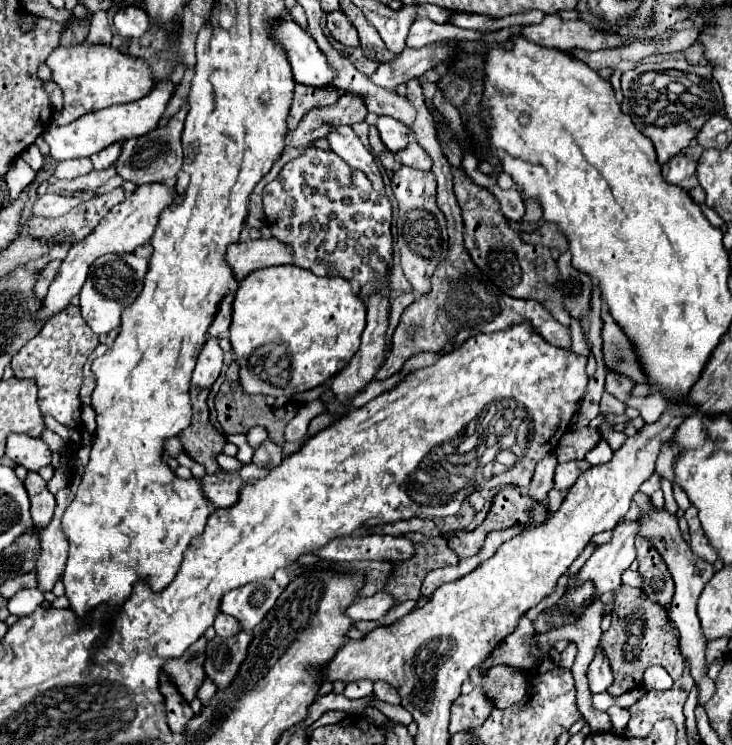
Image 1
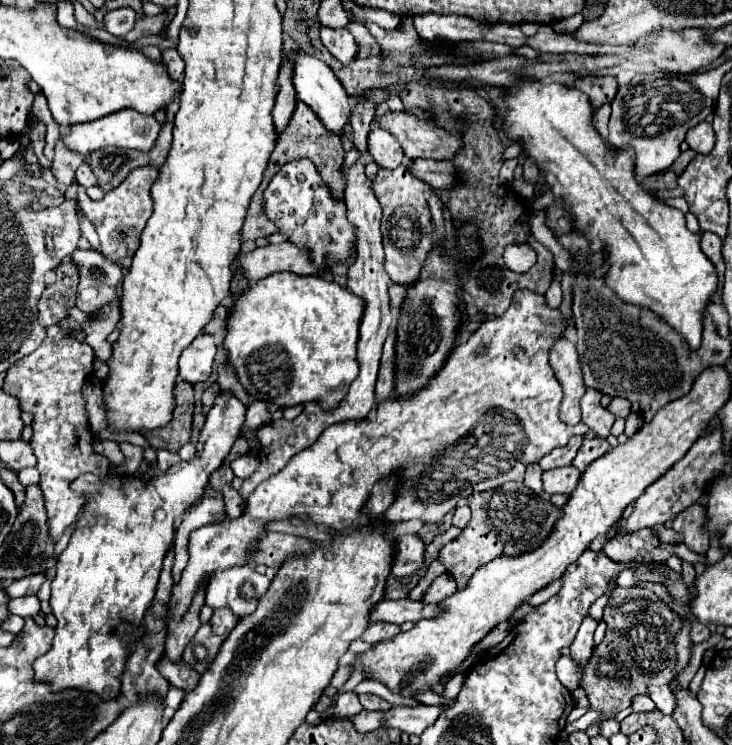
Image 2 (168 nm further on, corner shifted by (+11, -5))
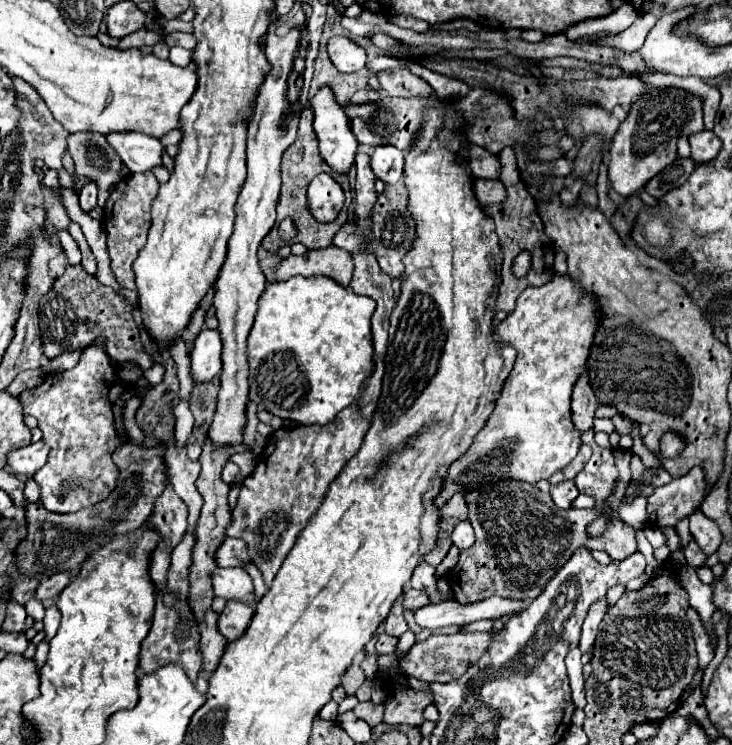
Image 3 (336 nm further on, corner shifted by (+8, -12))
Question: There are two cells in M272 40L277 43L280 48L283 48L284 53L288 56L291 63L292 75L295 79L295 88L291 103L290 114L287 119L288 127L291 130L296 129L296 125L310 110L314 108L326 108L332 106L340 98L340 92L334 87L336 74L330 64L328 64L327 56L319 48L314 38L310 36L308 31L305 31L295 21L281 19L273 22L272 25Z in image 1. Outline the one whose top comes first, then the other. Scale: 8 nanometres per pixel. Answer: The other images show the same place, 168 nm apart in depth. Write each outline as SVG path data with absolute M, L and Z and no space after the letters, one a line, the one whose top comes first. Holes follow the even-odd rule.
M291 18L273 22L272 40L283 48L288 56L292 75L297 84L312 88L334 87L336 74L330 68L327 56L310 33L299 24Z
M295 83L290 114L287 119L288 127L296 129L296 125L310 110L314 108L326 108L332 106L340 98L340 92L336 87L312 88Z

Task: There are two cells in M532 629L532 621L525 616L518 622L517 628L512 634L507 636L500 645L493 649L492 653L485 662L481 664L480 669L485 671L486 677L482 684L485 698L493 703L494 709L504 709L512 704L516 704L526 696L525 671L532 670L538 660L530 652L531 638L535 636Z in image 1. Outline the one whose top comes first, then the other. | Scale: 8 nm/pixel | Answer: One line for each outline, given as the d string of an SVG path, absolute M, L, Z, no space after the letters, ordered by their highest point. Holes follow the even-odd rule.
M525 616L522 617L515 631L493 649L489 657L481 664L480 669L485 671L498 664L505 664L524 669L524 671L532 670L538 662L530 652L531 638L535 635L532 621Z
M505 664L485 670L486 677L482 684L485 698L493 703L494 709L504 709L516 704L526 696L524 669Z

